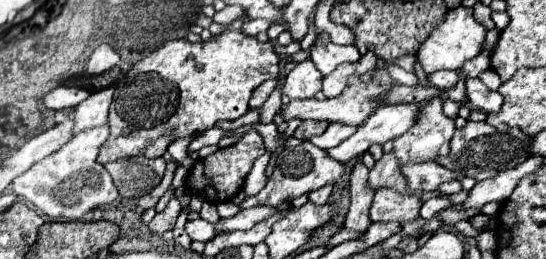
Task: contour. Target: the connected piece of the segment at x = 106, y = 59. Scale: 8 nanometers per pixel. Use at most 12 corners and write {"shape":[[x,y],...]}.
{"shape":[[101,44],[93,50],[87,72],[103,74],[119,64],[119,54]]}

